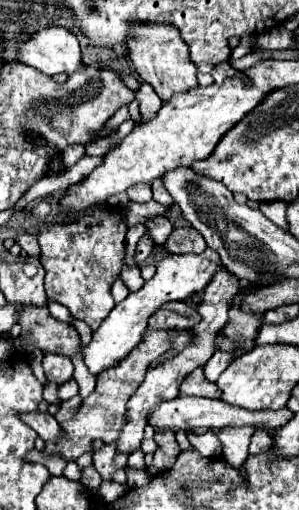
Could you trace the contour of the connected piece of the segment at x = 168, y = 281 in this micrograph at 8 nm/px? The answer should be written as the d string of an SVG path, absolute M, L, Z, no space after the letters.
M206 248L202 254L166 254L158 264L156 264L156 274L152 280L148 280L138 292L130 292L126 300L116 304L108 318L100 324L100 328L94 332L92 342L84 346L84 364L90 368L92 374L100 374L106 370L110 364L116 360L126 358L134 346L140 342L142 332L146 330L146 322L156 308L174 302L174 300L186 300L196 292L202 292L204 286L214 278L216 270L220 270L222 262L220 256L212 250Z

